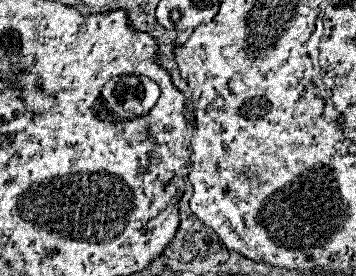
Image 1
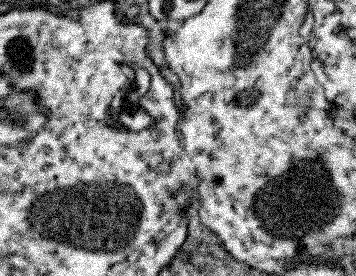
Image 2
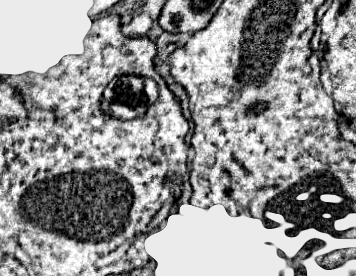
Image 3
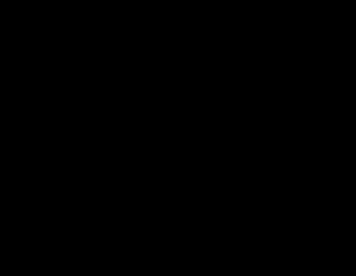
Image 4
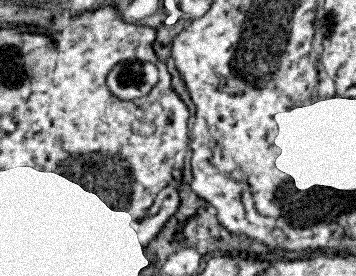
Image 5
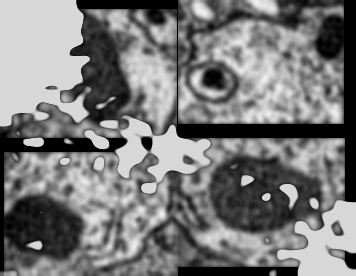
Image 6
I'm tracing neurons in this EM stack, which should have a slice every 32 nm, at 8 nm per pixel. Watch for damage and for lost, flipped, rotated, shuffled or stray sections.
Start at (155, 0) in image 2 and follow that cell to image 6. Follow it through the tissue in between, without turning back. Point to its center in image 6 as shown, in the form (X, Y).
(163, 28)

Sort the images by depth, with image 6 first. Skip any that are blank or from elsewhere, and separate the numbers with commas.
6, 5, 3, 2, 1

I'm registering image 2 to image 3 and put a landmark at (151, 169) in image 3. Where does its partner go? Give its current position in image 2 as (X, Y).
(160, 180)

